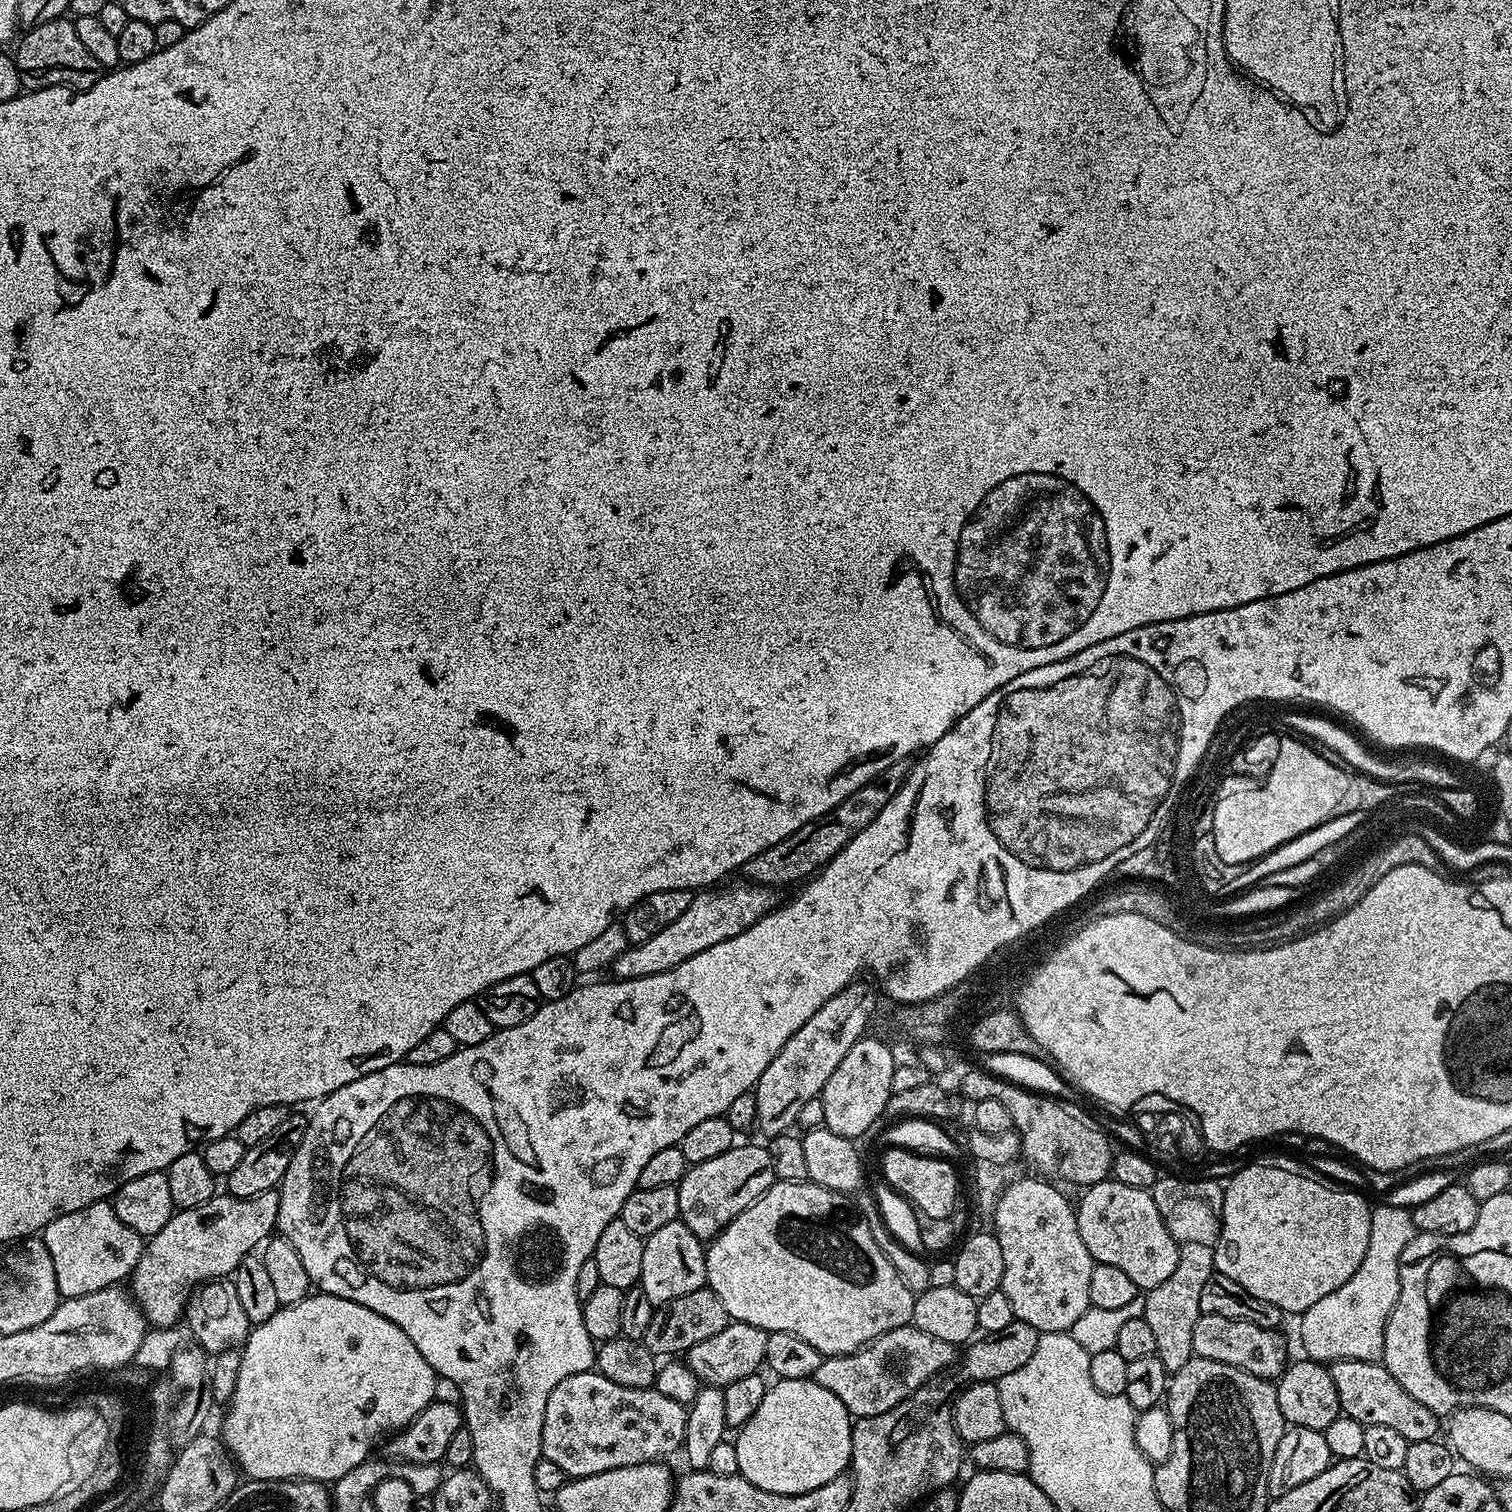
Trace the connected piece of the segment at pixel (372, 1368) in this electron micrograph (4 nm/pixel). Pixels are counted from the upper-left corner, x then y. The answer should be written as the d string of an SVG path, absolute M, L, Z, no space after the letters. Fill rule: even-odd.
M309 1294L302 1302L281 1307L266 1322L255 1325L249 1331L247 1342L242 1345L241 1369L238 1370L237 1385L231 1400L226 1404L228 1413L224 1416L224 1434L222 1441L232 1458L238 1465L239 1471L249 1480L318 1480L334 1482L342 1478L349 1470L354 1470L363 1460L373 1455L372 1447L383 1438L387 1432L399 1433L407 1428L415 1416L422 1414L426 1406L435 1400L434 1386L436 1385L436 1371L422 1358L418 1346L410 1342L410 1338L396 1325L382 1314L374 1314L366 1306L358 1302L350 1302L346 1298L338 1298L327 1294Z

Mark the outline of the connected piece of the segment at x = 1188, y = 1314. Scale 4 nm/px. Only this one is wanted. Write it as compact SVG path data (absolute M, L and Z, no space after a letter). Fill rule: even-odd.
M1170 1274L1166 1282L1156 1288L1147 1289L1144 1301L1144 1321L1154 1330L1154 1346L1156 1357L1166 1366L1171 1374L1182 1370L1186 1362L1194 1355L1194 1322L1200 1317L1200 1299L1202 1286L1206 1286L1204 1276L1176 1276Z

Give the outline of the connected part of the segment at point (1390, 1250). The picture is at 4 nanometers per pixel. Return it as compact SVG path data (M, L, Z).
M1380 1202L1372 1208L1372 1217L1370 1218L1370 1242L1366 1246L1366 1258L1362 1258L1362 1266L1358 1266L1358 1270L1354 1270L1354 1274L1350 1274L1350 1278L1346 1282L1342 1282L1342 1286L1338 1286L1338 1290L1334 1290L1334 1294L1326 1294L1326 1298L1322 1298L1318 1302L1314 1302L1314 1306L1310 1306L1299 1317L1300 1320L1300 1344L1304 1347L1303 1355L1310 1360L1318 1360L1321 1362L1331 1362L1334 1360L1374 1360L1379 1361L1384 1355L1384 1331L1386 1324L1390 1318L1390 1314L1394 1310L1394 1306L1398 1302L1398 1294L1400 1293L1400 1259L1402 1258L1402 1250L1406 1250L1406 1246L1410 1246L1410 1242L1418 1235L1414 1222L1412 1221L1412 1213L1407 1208L1399 1208L1398 1206L1388 1205Z

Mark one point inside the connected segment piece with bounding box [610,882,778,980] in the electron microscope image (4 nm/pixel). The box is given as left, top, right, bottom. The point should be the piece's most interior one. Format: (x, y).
(712, 917)

